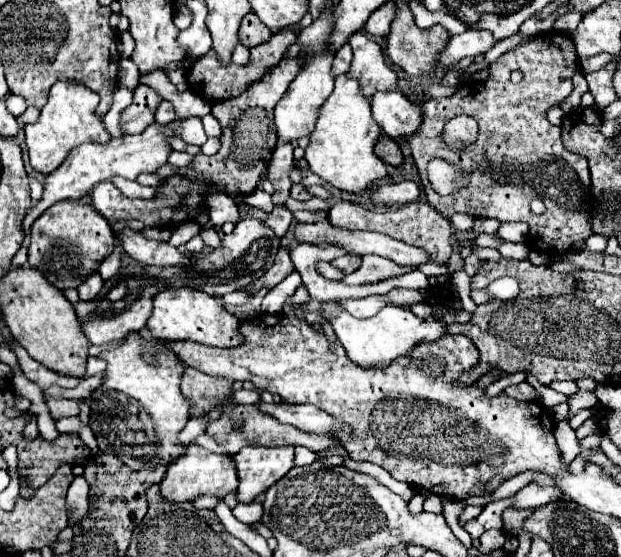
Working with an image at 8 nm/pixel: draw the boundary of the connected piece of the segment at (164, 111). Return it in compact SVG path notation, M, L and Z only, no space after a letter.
M161 103L159 105L159 109L155 111L155 121L157 123L163 123L163 125L167 125L167 123L171 123L171 121L175 121L177 119L177 115L175 115L175 109L173 109L173 105L171 103Z

